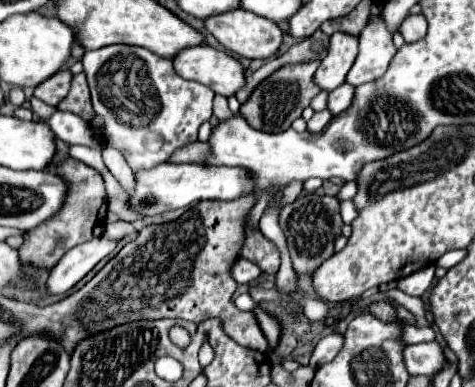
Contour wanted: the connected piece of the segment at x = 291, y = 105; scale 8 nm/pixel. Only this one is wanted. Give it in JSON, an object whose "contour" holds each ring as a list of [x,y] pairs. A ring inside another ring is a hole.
{"contour":[[[311,61],[311,63],[285,65],[279,71],[275,71],[253,91],[249,101],[241,105],[241,115],[245,115],[245,121],[257,131],[281,133],[289,129],[291,123],[297,117],[301,117],[303,109],[309,107],[311,99],[319,93],[319,87],[313,83],[313,73],[317,67],[319,67],[319,61]]]}

